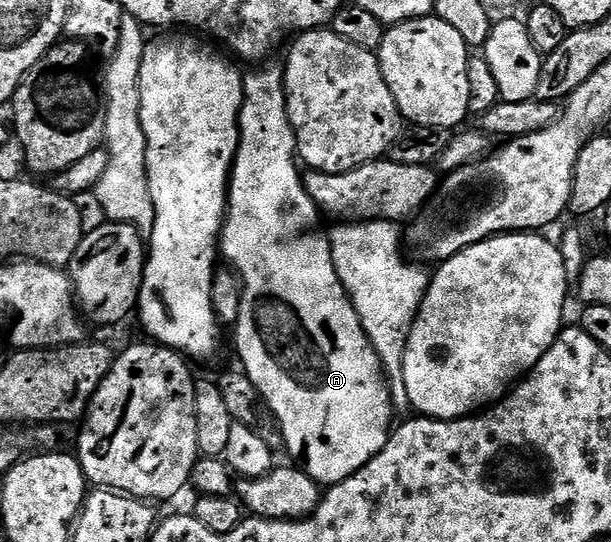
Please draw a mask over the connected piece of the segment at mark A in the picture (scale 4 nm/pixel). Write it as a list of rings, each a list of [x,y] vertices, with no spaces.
[[[272,62],[264,63],[256,72],[247,72],[243,78],[243,109],[239,115],[239,149],[235,155],[235,165],[231,168],[231,182],[227,190],[227,214],[223,222],[221,233],[221,256],[228,265],[233,266],[243,285],[243,297],[241,298],[241,314],[233,325],[235,332],[235,348],[239,351],[239,360],[242,371],[257,386],[257,390],[265,398],[265,402],[273,410],[273,414],[279,420],[279,428],[283,432],[283,443],[286,451],[291,451],[292,461],[298,462],[304,472],[308,472],[320,486],[340,484],[350,476],[355,476],[357,470],[361,470],[373,457],[387,445],[387,437],[393,431],[391,424],[391,390],[383,370],[383,363],[379,355],[373,350],[369,338],[359,321],[359,315],[343,283],[339,281],[337,270],[333,266],[333,254],[331,253],[331,241],[326,235],[319,233],[319,220],[321,213],[319,208],[309,198],[307,188],[303,185],[303,176],[299,172],[297,163],[297,145],[295,143],[295,130],[291,127],[291,120],[287,116],[287,89],[283,82],[284,69]]]

